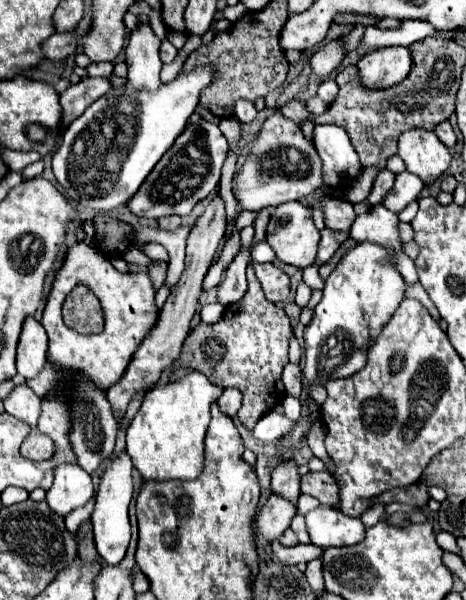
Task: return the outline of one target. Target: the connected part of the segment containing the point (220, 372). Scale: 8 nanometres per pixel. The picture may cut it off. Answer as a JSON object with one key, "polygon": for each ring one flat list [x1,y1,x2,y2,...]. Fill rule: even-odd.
{"polygon":[[248,264,248,270,246,270,246,276,248,276,248,290,242,296,242,300,230,304,224,310,224,316,222,316,220,322,216,322,212,326,198,324,186,336,184,348,180,352,180,360,176,360,176,364,172,368,168,368,168,372,164,372,164,376,160,376,160,384,156,384,156,386,168,384,170,374,172,374,174,368,188,366,192,370,202,372,212,384,218,384,222,388,238,388,244,394,244,402,242,402,242,408,238,410,238,418,248,430,252,430,256,426,256,422,262,418,262,414,272,410,282,400,282,396,286,396,280,378,282,378,284,366,288,364,288,342,292,338,292,328,290,328,290,320,288,320,284,308,280,308,280,306,266,300,262,288,260,288,260,282,254,274,254,268,250,264]]}

